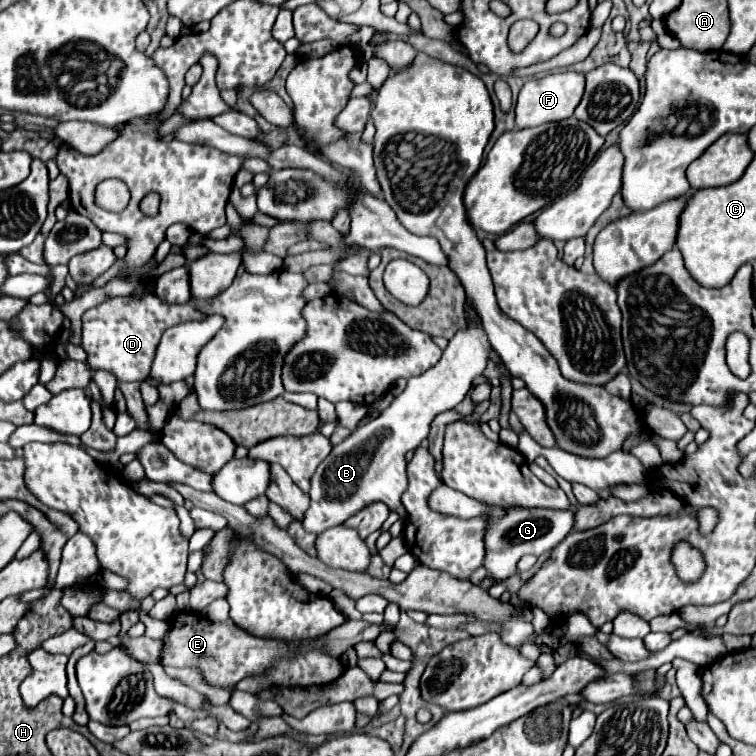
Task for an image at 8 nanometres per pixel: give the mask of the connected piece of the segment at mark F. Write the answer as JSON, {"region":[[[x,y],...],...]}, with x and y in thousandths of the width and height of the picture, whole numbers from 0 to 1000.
{"region":[[[746,94],[746,97],[730,97],[717,104],[701,104],[690,112],[683,142],[680,142],[680,163],[685,171],[693,168],[712,168],[714,163],[728,163],[728,160],[741,160],[749,157],[759,149],[759,142],[767,136],[767,128],[772,123],[772,99],[759,97],[759,94]]]}

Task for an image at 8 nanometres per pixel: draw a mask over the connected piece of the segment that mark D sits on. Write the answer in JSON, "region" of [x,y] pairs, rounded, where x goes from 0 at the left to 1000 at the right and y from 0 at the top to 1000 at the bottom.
{"region":[[[201,388],[180,393],[180,398],[175,398],[175,393],[151,393],[108,417],[108,462],[116,467],[122,491],[146,491],[156,507],[190,504],[214,440],[228,430],[267,422],[272,422],[272,417],[257,403],[217,403]]]}

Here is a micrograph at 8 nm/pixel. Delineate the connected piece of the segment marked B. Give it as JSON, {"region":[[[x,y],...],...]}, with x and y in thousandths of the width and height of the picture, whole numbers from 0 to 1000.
{"region":[[[619,414],[616,422],[619,435],[606,438],[593,451],[585,475],[574,485],[569,485],[553,499],[540,501],[537,515],[519,530],[511,544],[503,546],[503,552],[497,552],[481,565],[474,565],[423,612],[423,620],[418,620],[413,631],[410,671],[402,679],[399,689],[399,697],[407,705],[423,708],[429,705],[429,700],[444,697],[492,663],[508,663],[516,673],[526,676],[529,687],[534,687],[537,673],[529,665],[529,657],[540,642],[534,602],[542,594],[550,594],[556,583],[566,578],[569,557],[579,546],[595,544],[614,528],[624,504],[638,493],[646,478],[648,456],[635,425],[624,430]]]}

